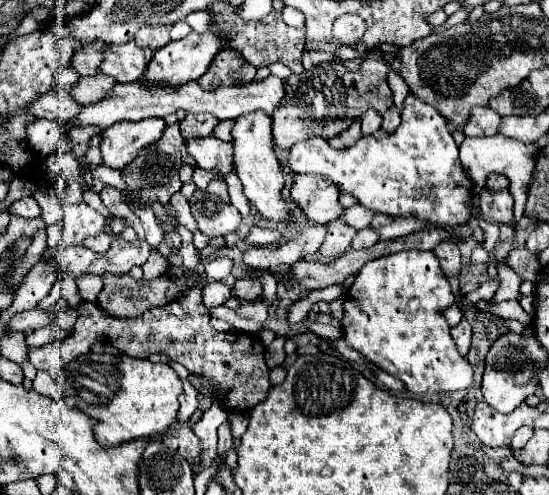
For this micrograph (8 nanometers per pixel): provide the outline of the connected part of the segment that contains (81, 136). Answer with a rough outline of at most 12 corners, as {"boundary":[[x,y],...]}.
{"boundary":[[94,126],[76,128],[70,132],[72,144],[88,142],[90,136],[100,134]]}

